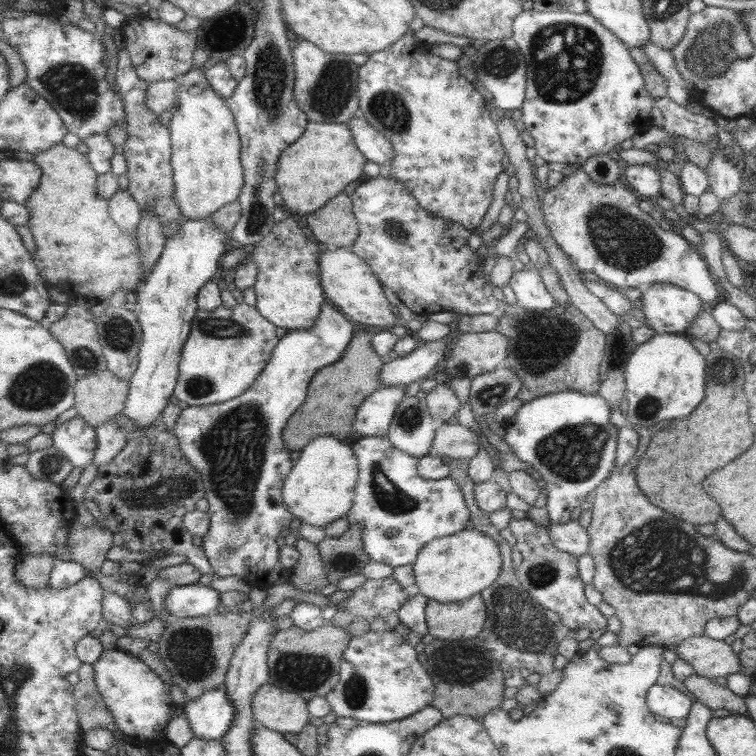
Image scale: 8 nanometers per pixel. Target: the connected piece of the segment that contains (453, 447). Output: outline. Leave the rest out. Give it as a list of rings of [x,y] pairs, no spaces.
[[[438,424],[432,454],[448,460],[472,459],[482,448],[478,441],[478,434],[461,424]]]

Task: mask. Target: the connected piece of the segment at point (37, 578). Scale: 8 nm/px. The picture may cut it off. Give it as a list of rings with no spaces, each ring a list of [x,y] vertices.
[[[22,554],[15,566],[15,576],[20,586],[32,589],[45,588],[50,582],[52,568],[58,559],[48,554]]]

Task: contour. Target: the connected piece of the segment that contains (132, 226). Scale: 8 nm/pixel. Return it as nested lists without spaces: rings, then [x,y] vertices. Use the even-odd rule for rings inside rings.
[[[128,189],[119,190],[113,198],[109,199],[109,212],[121,230],[133,236],[137,235],[137,228],[143,218],[143,210]]]

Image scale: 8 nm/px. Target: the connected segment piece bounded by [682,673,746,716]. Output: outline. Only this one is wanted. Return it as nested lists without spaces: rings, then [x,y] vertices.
[[[693,673],[683,679],[683,686],[695,697],[697,702],[711,709],[716,714],[746,715],[744,698],[731,692],[724,685],[715,683]]]

